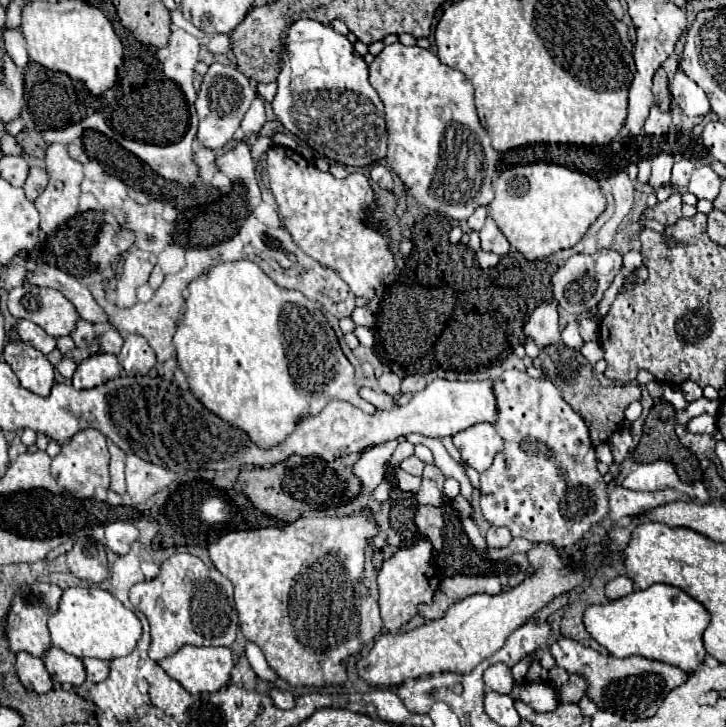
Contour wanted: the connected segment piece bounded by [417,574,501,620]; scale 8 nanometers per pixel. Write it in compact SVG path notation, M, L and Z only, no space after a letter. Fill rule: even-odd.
M451 576L451 578L443 578L431 604L421 604L417 608L419 616L427 618L427 620L435 620L441 618L445 614L445 610L471 596L471 594L499 594L501 592L501 582L497 576Z

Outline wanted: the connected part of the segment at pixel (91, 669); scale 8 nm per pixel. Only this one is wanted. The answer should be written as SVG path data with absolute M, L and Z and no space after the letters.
M83 658L83 664L85 664L85 672L87 672L87 682L91 682L91 684L103 682L109 674L109 664L105 660Z

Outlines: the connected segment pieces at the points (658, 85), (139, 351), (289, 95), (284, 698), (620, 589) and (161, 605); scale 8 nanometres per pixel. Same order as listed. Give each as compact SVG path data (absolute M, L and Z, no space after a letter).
M659 68L655 72L655 78L653 78L653 94L655 94L655 106L661 110L661 112L669 112L669 90L667 90L667 74L663 68Z
M127 336L119 354L119 362L127 374L147 374L155 366L155 352L141 336Z
M297 20L285 40L283 66L277 76L277 86L277 96L273 98L275 116L291 134L303 138L313 150L347 166L369 166L385 158L385 106L367 80L367 64L343 34L333 32L329 26L317 20Z
M271 688L271 690L269 690L269 696L271 696L271 700L273 700L273 704L275 704L277 708L289 710L289 708L295 706L295 696L293 696L291 692L287 692L287 690Z
M617 576L613 578L607 586L605 586L605 594L609 600L617 600L617 598L623 598L627 594L631 594L635 590L633 586L633 580L629 576Z
M173 554L161 564L161 570L153 580L135 584L129 590L129 600L149 620L151 660L163 660L185 644L229 648L235 642L239 620L233 600L233 584L219 570L205 566L197 556Z

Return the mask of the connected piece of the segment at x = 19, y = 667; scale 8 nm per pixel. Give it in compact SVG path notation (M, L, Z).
M19 652L17 662L15 662L15 670L17 670L17 676L19 676L21 684L27 690L43 694L43 692L49 692L53 688L51 676L49 676L41 658L35 658L27 652Z

